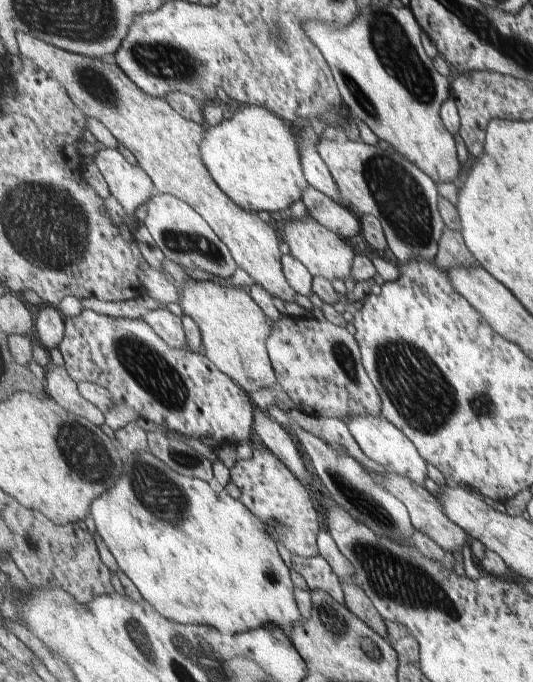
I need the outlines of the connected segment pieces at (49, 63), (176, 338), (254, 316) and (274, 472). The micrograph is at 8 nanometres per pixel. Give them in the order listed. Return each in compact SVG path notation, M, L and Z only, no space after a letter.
M18 33L17 42L19 42L21 59L33 60L52 78L61 82L72 96L73 102L85 112L86 116L103 122L120 144L127 146L135 154L138 164L151 177L159 193L176 196L192 206L213 227L221 240L229 246L233 258L242 270L250 275L256 283L261 284L272 296L285 302L294 302L295 294L300 293L289 284L289 280L285 276L283 254L279 250L281 237L279 239L273 226L269 226L269 222L259 218L257 212L244 210L244 207L239 206L237 202L233 201L233 198L229 198L229 195L225 194L225 190L221 190L221 186L213 180L209 168L205 166L205 160L201 154L201 142L205 142L205 134L208 129L206 125L191 122L180 111L175 110L169 101L155 98L141 90L141 87L137 86L137 83L133 82L133 79L129 78L129 75L125 74L125 71L113 59L91 58L67 51L27 33Z
M166 308L149 310L143 319L151 324L161 338L173 348L189 349L189 340L185 334L182 317L175 316Z
M209 281L187 282L180 288L180 308L199 324L204 351L216 366L249 393L263 388L279 388L268 351L269 336L277 322L269 318L257 301L241 287L224 287Z
M260 444L252 449L252 456L245 460L237 460L231 468L232 481L241 490L241 502L257 515L266 526L270 526L272 537L293 554L303 558L319 555L317 534L319 534L319 512L313 506L313 500L303 486L303 482L277 458L269 448Z

